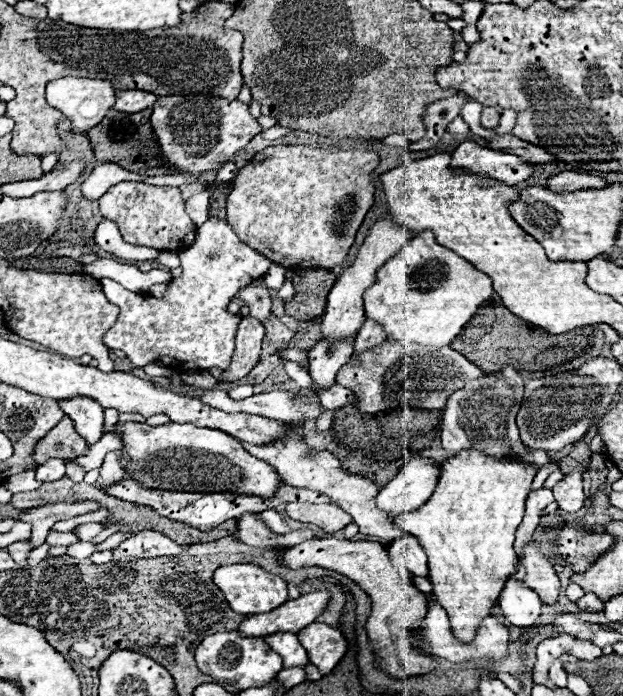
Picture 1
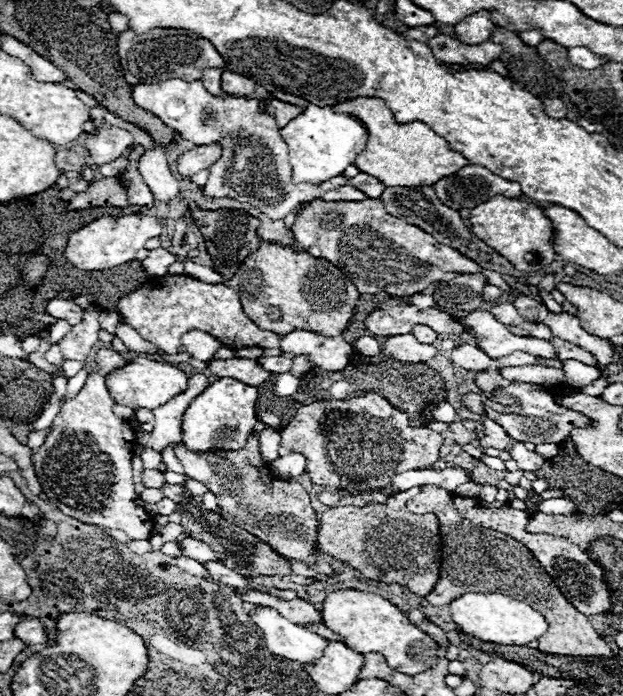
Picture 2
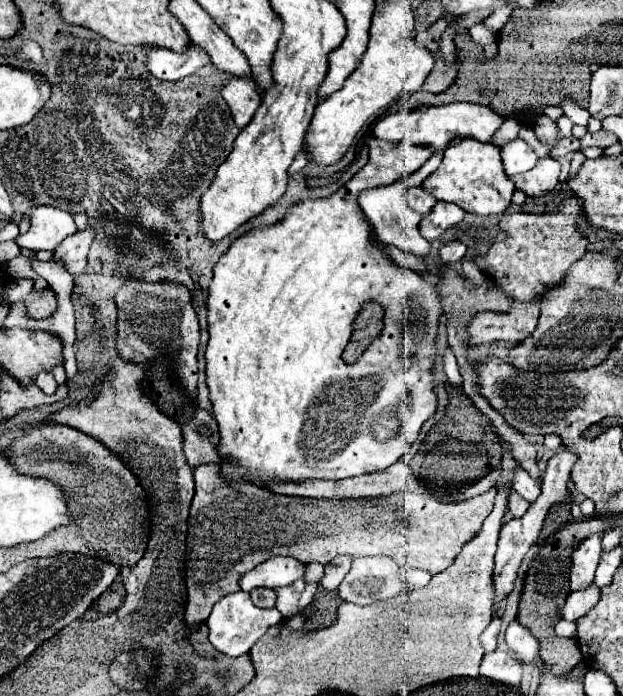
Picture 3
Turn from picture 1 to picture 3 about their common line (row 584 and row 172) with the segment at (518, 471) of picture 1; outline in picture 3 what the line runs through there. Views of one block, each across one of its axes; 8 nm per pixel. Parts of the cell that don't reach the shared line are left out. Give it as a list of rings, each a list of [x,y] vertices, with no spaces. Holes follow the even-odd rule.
[[[462,140],[454,146],[450,146],[444,152],[442,164],[436,172],[432,172],[424,182],[422,188],[430,192],[436,200],[452,202],[460,206],[466,212],[490,216],[490,214],[502,214],[510,206],[510,198],[514,194],[514,182],[506,178],[502,170],[500,160],[500,148],[494,144],[482,144],[478,140]]]

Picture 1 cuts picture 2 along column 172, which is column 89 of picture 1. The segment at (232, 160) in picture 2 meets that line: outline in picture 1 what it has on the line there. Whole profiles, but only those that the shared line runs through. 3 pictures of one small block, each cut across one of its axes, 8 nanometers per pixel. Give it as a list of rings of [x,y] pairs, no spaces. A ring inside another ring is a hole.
[[[58,78],[46,84],[46,102],[72,120],[72,134],[84,134],[98,126],[114,106],[114,88],[106,80],[92,78]]]

